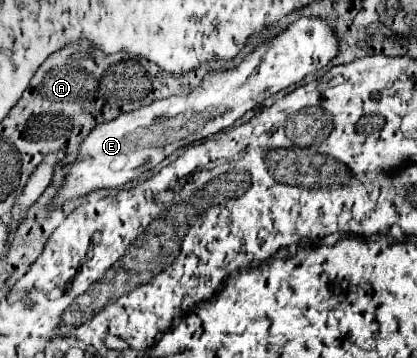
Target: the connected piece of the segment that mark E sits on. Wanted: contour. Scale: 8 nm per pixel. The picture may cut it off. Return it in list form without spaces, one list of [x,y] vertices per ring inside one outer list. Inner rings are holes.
[[[301,17],[275,39],[259,45],[231,71],[209,73],[187,97],[167,97],[113,121],[95,125],[79,145],[75,163],[65,169],[63,183],[53,199],[53,207],[89,195],[99,189],[119,189],[143,173],[155,169],[175,149],[197,143],[213,133],[231,127],[247,111],[267,97],[299,83],[307,73],[323,69],[337,55],[335,31],[321,19]]]

